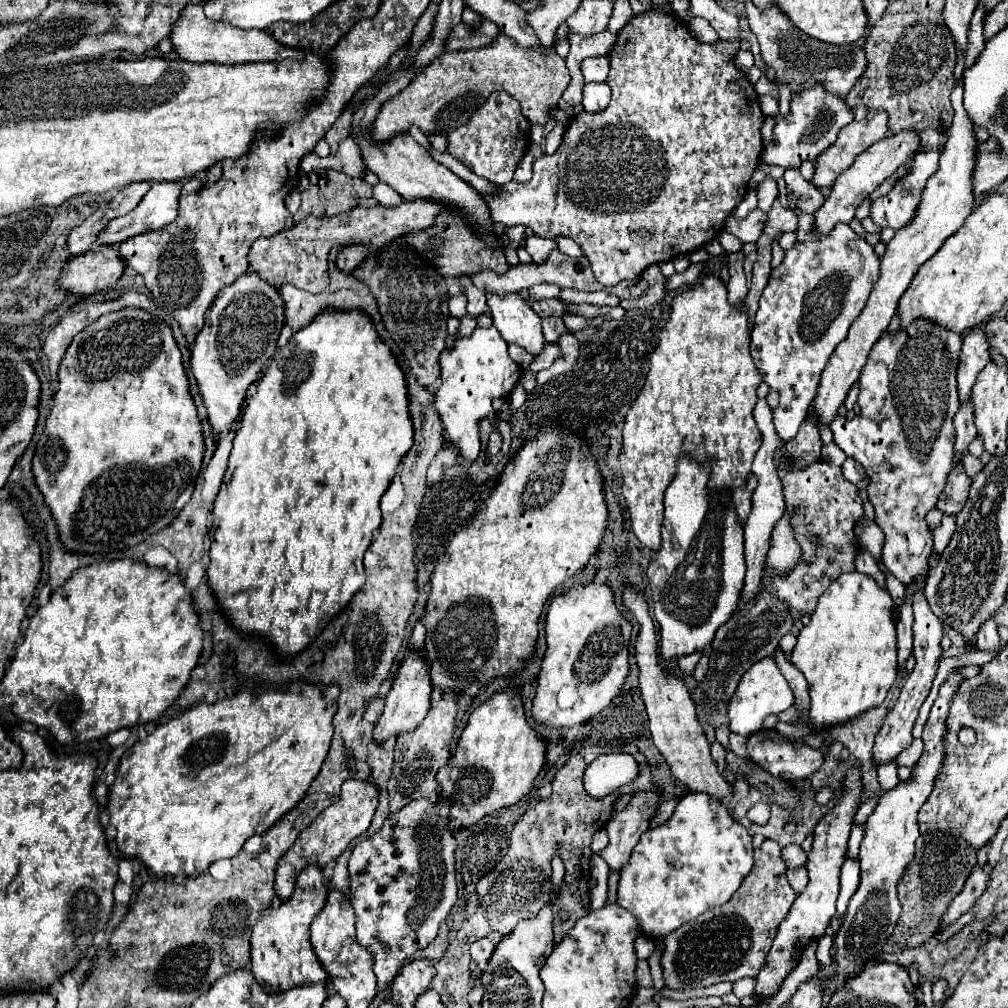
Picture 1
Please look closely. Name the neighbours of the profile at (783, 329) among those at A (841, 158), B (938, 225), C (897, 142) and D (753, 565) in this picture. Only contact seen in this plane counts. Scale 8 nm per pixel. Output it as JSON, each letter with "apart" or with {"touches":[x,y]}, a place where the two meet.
{"A":"apart","B":{"touches":[832,353]},"C":{"touches":[830,230]},"D":{"touches":[775,429]}}

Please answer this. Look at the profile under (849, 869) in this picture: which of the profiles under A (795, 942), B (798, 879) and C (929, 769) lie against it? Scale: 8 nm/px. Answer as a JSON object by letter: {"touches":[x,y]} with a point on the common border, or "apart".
{"A":{"touches":[839,885]},"B":"apart","C":{"touches":[854,892]}}

